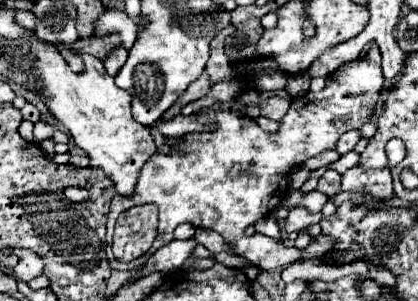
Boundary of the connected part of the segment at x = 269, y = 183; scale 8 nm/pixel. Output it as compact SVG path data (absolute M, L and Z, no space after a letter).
M371 43L371 49L365 53L365 57L355 59L351 63L345 63L343 67L339 67L333 73L333 79L337 79L339 75L345 73L345 105L343 107L335 107L329 105L325 99L315 99L309 101L307 97L301 99L293 99L291 101L291 109L289 113L279 121L281 127L277 133L265 133L257 121L249 119L247 115L233 115L229 111L227 113L219 113L217 115L217 129L215 131L207 131L206 133L191 133L181 138L168 138L166 144L175 146L173 153L169 155L153 155L141 169L137 185L135 185L135 193L131 197L121 197L115 195L111 201L111 209L109 209L109 219L107 219L107 243L111 243L111 235L113 235L113 225L117 221L117 215L121 211L125 211L131 205L141 205L141 203L157 203L159 205L159 227L157 227L157 237L149 249L149 255L155 253L159 247L167 245L173 239L173 231L177 225L181 223L191 223L193 227L203 227L203 229L213 229L217 231L227 245L231 245L231 249L235 253L239 253L241 257L245 257L249 263L261 267L261 269L277 269L283 265L289 265L293 261L297 261L301 257L301 250L291 247L288 248L283 244L270 237L262 234L254 234L247 239L243 235L245 227L251 223L257 223L259 219L267 217L285 197L287 193L287 173L303 163L305 159L325 151L325 149L335 149L337 139L351 129L361 129L361 125L373 115L375 105L379 103L377 93L383 89L383 73L381 73L381 55L375 43Z

